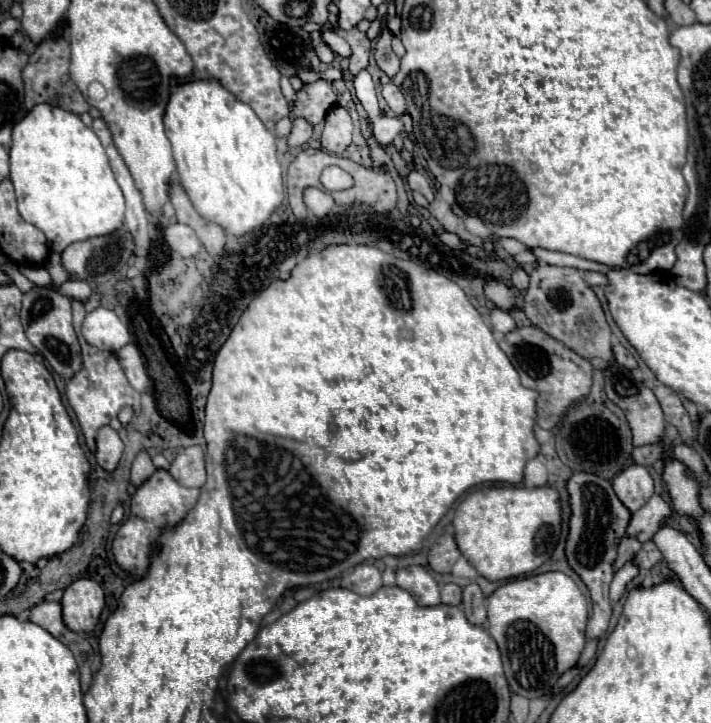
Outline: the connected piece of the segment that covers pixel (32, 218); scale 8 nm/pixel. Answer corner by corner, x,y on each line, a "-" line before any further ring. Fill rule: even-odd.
49,103
35,105
13,127
9,155
9,177
15,185
19,213
45,233
53,251
63,251
73,241
113,233
123,225
123,193
99,137
79,115

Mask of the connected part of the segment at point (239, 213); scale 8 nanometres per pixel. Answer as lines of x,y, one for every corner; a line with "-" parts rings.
173,77
169,85
169,101
163,113
163,125
173,147
179,183
187,191
193,207
197,213
201,213
201,217
221,225
231,235
241,235
261,227
281,205
283,179
281,165
275,155
275,135
261,123
261,119
247,103
237,101
237,97
217,79
177,81

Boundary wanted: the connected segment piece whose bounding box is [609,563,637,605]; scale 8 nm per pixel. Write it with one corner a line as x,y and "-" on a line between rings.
625,563
625,567
615,573
613,583
611,583
611,589
609,589
609,599
611,599
613,605
619,601
619,597
621,597
623,591
625,591
625,585
627,585
635,575
637,575
637,567
635,567
633,563

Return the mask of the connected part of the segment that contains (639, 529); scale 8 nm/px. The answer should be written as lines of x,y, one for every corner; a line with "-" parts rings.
653,495
639,511
631,513
627,535
637,537
639,543
649,541
657,533
659,523
663,523
667,515
671,515
669,503
665,503
659,495

